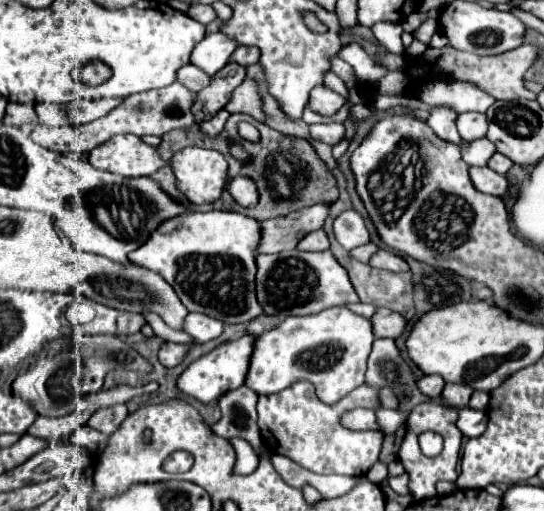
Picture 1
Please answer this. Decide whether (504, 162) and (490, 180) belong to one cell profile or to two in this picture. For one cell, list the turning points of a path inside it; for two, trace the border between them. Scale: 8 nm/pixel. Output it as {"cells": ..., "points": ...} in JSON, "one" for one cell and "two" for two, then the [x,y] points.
{"cells":"two","points":[[487,166],[490,167],[490,169],[496,171],[496,173],[500,173],[500,175],[506,175]]}

